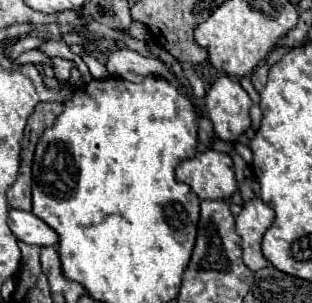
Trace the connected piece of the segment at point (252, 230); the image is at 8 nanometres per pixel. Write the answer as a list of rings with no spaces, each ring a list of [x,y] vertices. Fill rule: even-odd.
[[[259,197],[247,201],[237,217],[237,233],[243,239],[243,261],[251,271],[259,271],[269,265],[269,261],[261,253],[261,239],[265,231],[271,227],[273,219],[275,211],[269,205],[265,205]]]

